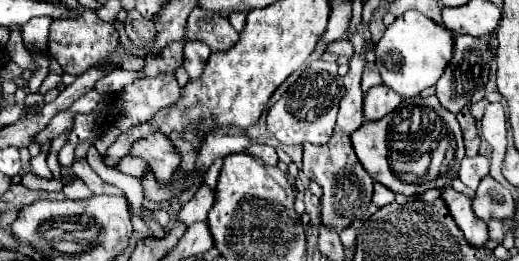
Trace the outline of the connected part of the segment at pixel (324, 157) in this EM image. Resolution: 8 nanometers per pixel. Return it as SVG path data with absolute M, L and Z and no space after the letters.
M373 40L365 44L363 52L353 54L349 60L349 72L343 76L347 94L339 104L339 116L335 124L335 132L325 146L315 146L315 144L305 144L303 146L303 174L309 180L315 180L323 188L323 212L321 212L321 222L327 228L337 228L341 232L343 228L351 226L355 220L361 218L361 214L369 208L371 196L373 196L373 180L365 172L365 168L359 164L355 150L351 146L351 134L363 124L363 92L359 88L363 66L365 66L365 56L371 50Z

